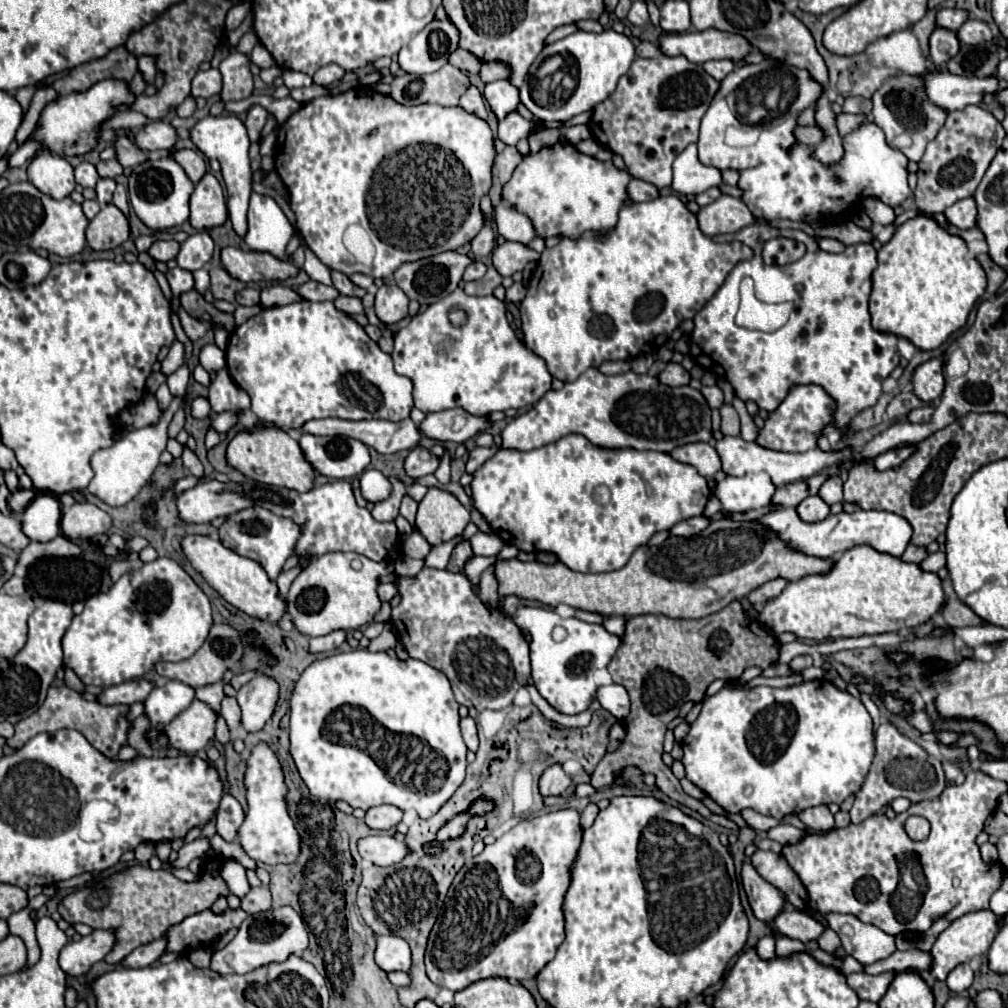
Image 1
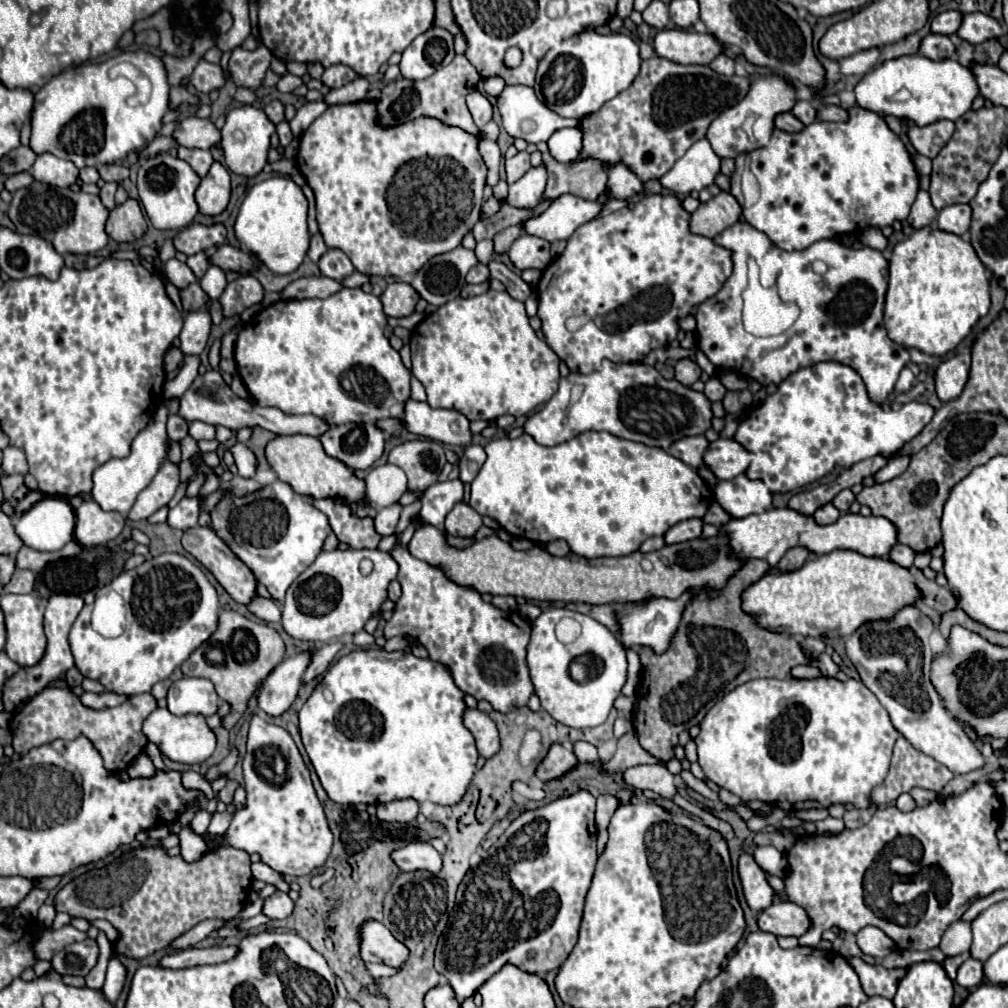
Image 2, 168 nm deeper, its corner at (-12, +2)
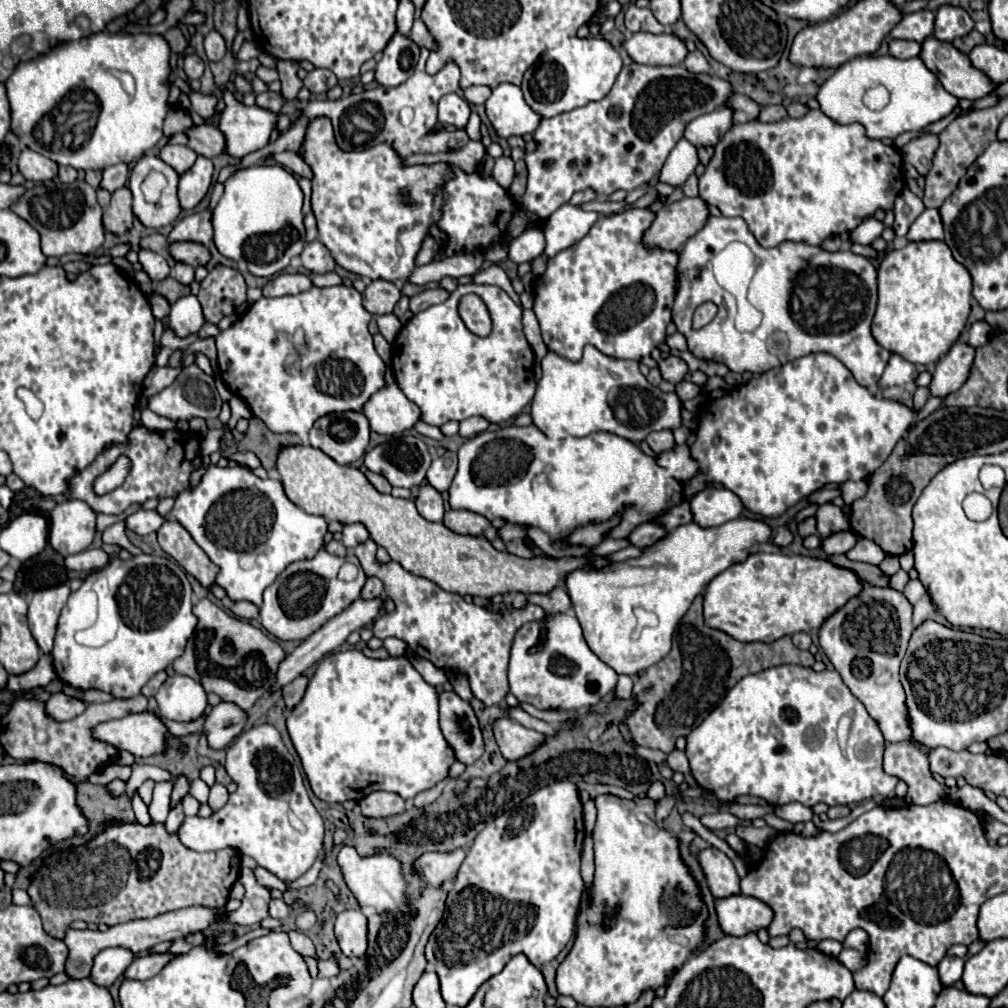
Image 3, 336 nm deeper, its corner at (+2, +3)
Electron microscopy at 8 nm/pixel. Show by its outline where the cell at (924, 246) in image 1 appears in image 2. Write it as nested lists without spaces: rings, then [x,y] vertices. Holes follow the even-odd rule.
[[[926,225],[894,247],[884,303],[884,325],[888,337],[898,345],[942,357],[972,331],[988,309],[990,281],[970,241]]]

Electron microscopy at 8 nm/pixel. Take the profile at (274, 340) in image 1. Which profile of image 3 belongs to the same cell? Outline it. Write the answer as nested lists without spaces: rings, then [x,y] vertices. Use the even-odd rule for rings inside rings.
[[[354,286],[310,288],[296,296],[260,298],[248,312],[216,338],[220,374],[228,388],[244,398],[252,414],[272,432],[306,434],[318,416],[328,412],[362,410],[362,404],[384,386],[386,364],[378,356],[368,332],[372,314],[362,306],[362,296]]]

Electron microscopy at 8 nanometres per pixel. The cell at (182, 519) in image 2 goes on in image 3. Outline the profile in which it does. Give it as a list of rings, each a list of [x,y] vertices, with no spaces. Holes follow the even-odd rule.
[[[138,510],[134,514],[130,514],[124,524],[128,530],[140,534],[140,536],[146,536],[146,534],[152,534],[156,532],[160,526],[162,526],[164,518],[156,512],[156,510]]]

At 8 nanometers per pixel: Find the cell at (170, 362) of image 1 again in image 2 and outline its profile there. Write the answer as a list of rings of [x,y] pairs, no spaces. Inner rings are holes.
[[[208,311],[188,313],[180,333],[180,351],[184,355],[200,355],[208,343],[210,325],[212,325],[212,319]]]

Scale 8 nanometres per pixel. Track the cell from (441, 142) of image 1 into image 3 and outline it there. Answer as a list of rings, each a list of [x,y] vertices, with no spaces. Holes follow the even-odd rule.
[[[326,118],[310,122],[304,150],[304,160],[314,172],[312,210],[318,220],[318,240],[330,250],[336,264],[372,280],[408,280],[424,236],[438,220],[438,196],[430,188],[438,184],[442,164],[404,166],[388,144],[366,152],[342,152],[334,144],[332,124]]]

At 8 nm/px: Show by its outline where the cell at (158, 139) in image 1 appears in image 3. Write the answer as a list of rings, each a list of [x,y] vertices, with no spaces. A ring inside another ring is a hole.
[[[202,124],[202,126],[186,130],[186,134],[190,138],[188,146],[196,154],[202,154],[206,158],[214,158],[214,156],[220,156],[226,152],[226,138],[216,126]]]

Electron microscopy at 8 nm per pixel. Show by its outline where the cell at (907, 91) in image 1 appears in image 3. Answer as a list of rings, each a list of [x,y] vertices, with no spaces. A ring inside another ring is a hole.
[[[926,134],[926,136],[920,136],[912,142],[908,142],[904,148],[902,148],[902,158],[912,164],[920,176],[926,176],[930,166],[932,166],[932,158],[934,158],[934,152],[938,148],[938,136],[934,134]]]

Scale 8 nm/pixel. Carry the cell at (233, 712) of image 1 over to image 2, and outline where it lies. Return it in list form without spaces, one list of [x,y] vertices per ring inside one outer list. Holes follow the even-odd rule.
[[[254,715],[250,721],[248,731],[248,747],[246,757],[242,761],[244,767],[244,789],[248,793],[246,797],[246,809],[236,811],[234,819],[230,823],[230,829],[224,837],[218,837],[210,849],[220,847],[224,841],[228,841],[236,849],[244,849],[246,853],[258,853],[260,859],[276,869],[282,875],[290,877],[302,877],[310,875],[314,869],[322,867],[326,863],[326,857],[332,847],[332,833],[328,829],[322,805],[316,797],[316,791],[310,781],[310,773],[302,761],[302,755],[298,753],[298,747],[294,745],[288,731],[284,731],[278,725],[266,723],[262,715]]]

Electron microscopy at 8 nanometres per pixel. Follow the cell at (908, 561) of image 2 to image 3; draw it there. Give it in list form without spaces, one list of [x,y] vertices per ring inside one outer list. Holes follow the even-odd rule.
[[[860,538],[854,548],[850,548],[846,552],[848,560],[856,560],[856,562],[866,562],[866,564],[880,564],[884,560],[884,552],[882,548],[878,548],[878,544],[874,544],[872,540]]]

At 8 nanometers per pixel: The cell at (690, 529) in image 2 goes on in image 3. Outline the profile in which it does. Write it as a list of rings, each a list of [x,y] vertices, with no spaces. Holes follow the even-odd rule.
[[[644,522],[640,526],[636,526],[630,536],[628,536],[628,542],[632,546],[638,546],[638,548],[644,548],[646,544],[654,544],[654,540],[662,538],[666,534],[664,528],[658,528],[658,524],[650,524],[650,522]]]

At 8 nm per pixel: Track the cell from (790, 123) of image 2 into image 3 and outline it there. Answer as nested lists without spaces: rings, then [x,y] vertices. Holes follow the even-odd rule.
[[[732,94],[728,98],[728,102],[724,104],[728,110],[732,110],[732,120],[734,122],[750,122],[750,120],[756,120],[758,118],[758,104],[754,104],[754,100],[750,100],[748,96],[742,96],[742,94]]]

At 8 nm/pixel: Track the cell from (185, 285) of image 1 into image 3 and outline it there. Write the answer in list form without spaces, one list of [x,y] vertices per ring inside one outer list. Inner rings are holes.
[[[140,250],[138,252],[138,262],[142,264],[142,270],[150,276],[152,282],[160,282],[170,274],[170,268],[168,268],[166,260],[152,250]]]

